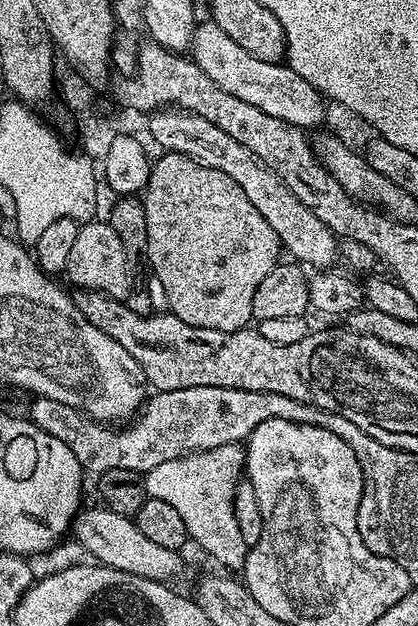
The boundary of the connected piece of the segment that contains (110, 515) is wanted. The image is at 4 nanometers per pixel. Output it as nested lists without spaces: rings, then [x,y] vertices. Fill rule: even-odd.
[[[105,507],[97,508],[83,508],[74,518],[72,526],[72,537],[94,556],[91,558],[97,564],[163,583],[174,583],[174,580],[185,571],[186,565],[181,557],[183,554],[179,550],[159,547],[158,544],[152,543],[152,539],[148,539],[140,531],[137,520],[116,515],[116,511]]]

